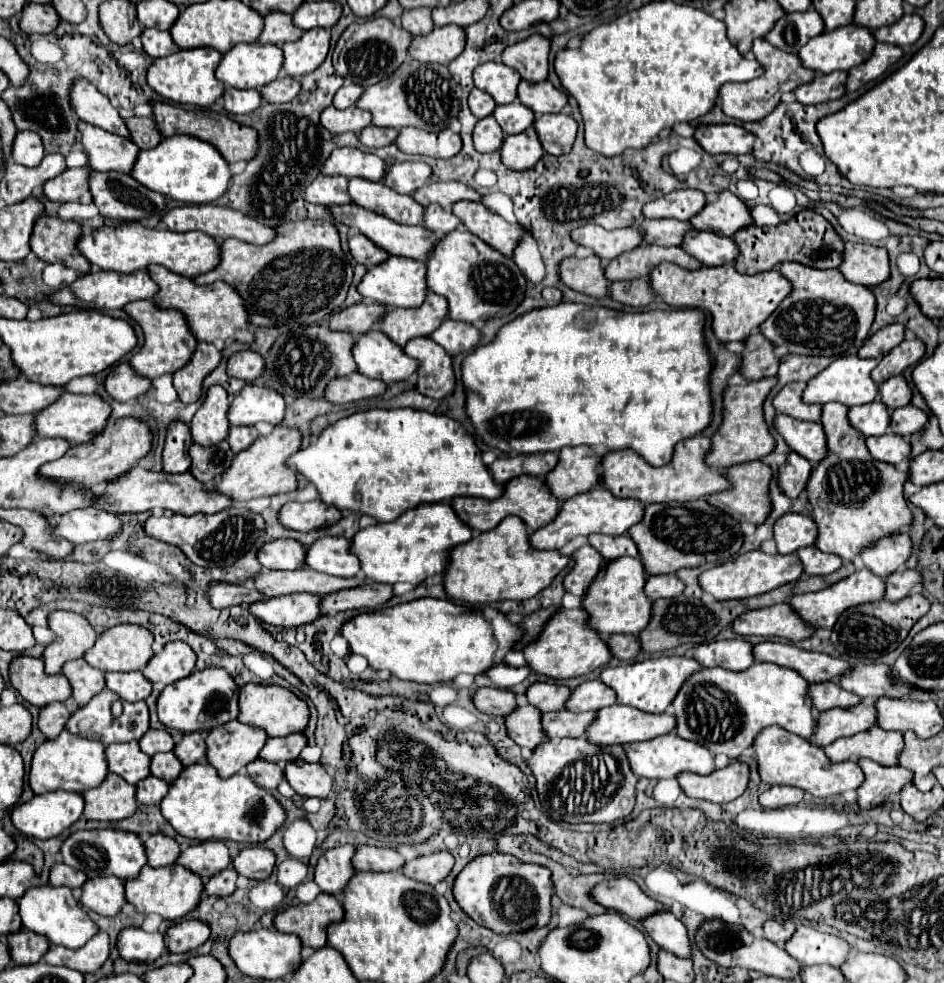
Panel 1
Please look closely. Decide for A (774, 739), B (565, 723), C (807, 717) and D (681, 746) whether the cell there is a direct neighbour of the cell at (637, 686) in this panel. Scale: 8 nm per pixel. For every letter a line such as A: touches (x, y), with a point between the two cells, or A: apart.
A: apart
B: apart
C: touches (681, 687)
D: apart

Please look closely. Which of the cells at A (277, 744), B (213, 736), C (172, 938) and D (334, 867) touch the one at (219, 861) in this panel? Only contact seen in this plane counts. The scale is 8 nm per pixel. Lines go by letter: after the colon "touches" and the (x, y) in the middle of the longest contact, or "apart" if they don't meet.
A: apart
B: apart
C: apart
D: apart

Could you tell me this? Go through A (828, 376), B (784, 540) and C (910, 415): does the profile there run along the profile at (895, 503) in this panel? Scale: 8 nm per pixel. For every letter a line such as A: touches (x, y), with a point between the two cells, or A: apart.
A: touches (838, 402)
B: touches (817, 528)
C: apart

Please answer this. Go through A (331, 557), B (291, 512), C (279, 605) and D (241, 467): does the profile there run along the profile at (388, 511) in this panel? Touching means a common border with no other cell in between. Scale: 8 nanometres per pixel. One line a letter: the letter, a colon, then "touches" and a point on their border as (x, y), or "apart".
A: apart
B: touches (331, 505)
C: apart
D: touches (287, 460)

